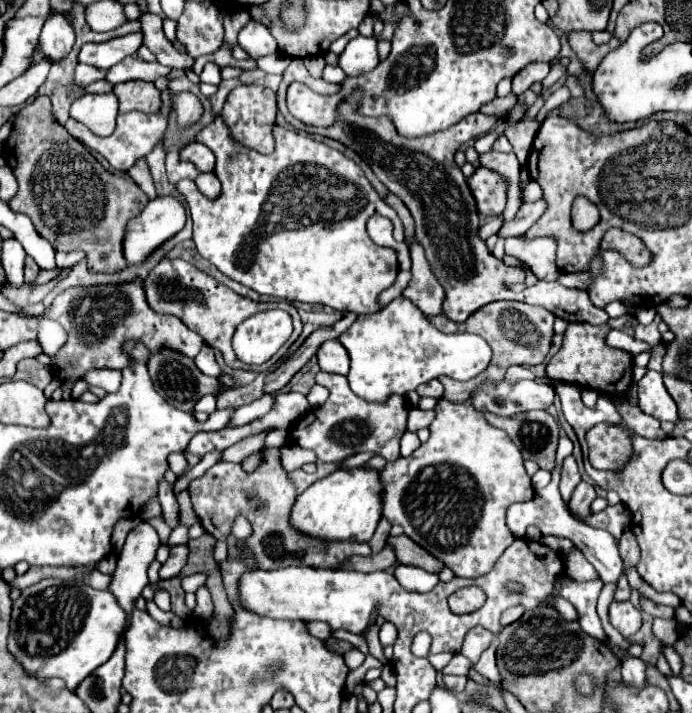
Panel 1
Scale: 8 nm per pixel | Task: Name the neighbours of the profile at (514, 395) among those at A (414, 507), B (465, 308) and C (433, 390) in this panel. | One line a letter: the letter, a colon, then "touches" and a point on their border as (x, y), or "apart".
A: touches (475, 406)
B: apart
C: apart

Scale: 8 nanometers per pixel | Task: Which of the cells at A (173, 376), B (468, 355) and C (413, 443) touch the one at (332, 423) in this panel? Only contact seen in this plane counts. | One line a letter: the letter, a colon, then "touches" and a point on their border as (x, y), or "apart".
A: apart
B: touches (368, 400)
C: touches (400, 444)

